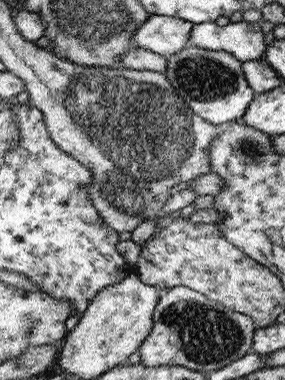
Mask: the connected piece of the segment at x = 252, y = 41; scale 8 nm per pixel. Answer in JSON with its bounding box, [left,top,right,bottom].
[189,21,267,63]

